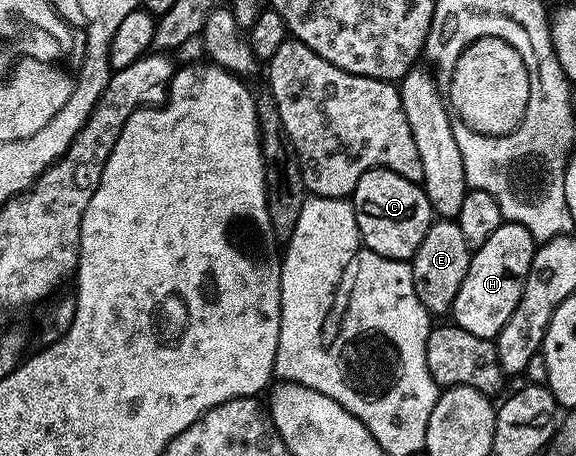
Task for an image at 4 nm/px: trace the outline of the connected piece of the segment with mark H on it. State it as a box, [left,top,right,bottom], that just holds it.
[451,223,537,341]

